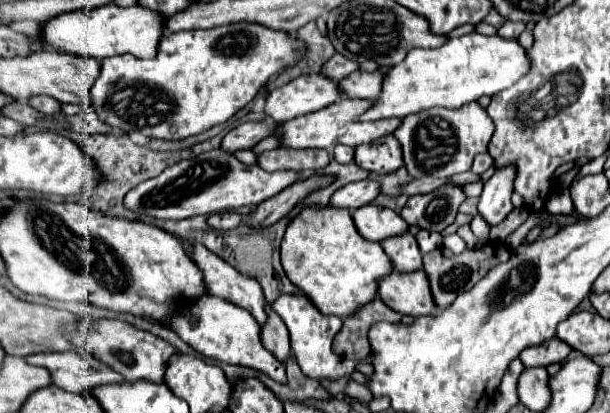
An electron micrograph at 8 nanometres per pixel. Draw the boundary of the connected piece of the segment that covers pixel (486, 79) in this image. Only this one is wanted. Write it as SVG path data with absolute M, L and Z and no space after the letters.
M477 32L451 38L439 48L415 48L401 64L391 66L381 84L381 92L375 104L359 116L359 120L379 118L405 118L433 106L459 108L481 96L493 96L521 78L529 68L525 48L517 40L505 40L501 36L481 36Z

